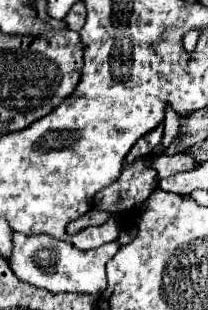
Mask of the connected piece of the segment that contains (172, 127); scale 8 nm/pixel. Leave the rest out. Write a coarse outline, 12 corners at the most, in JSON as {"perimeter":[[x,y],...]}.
{"perimeter":[[167,112],[161,146],[153,152],[163,154],[179,136],[181,124],[175,112]]}

